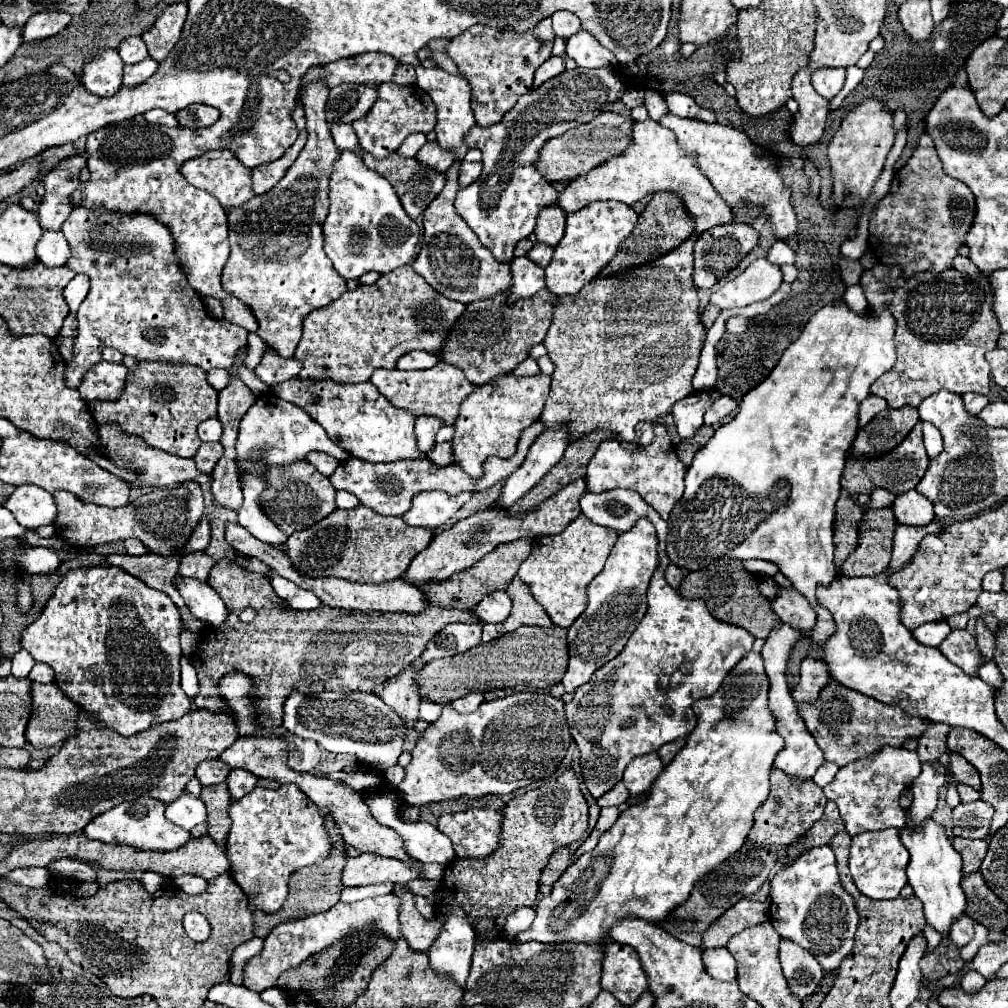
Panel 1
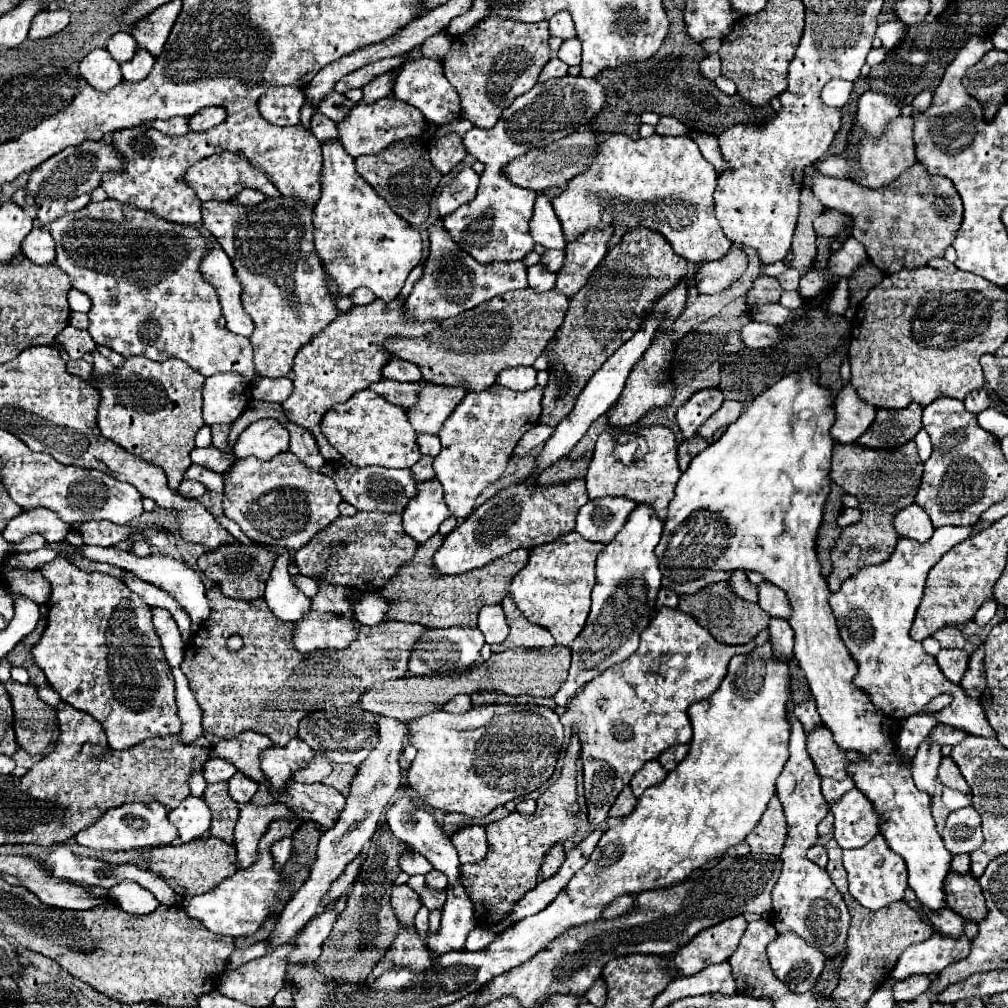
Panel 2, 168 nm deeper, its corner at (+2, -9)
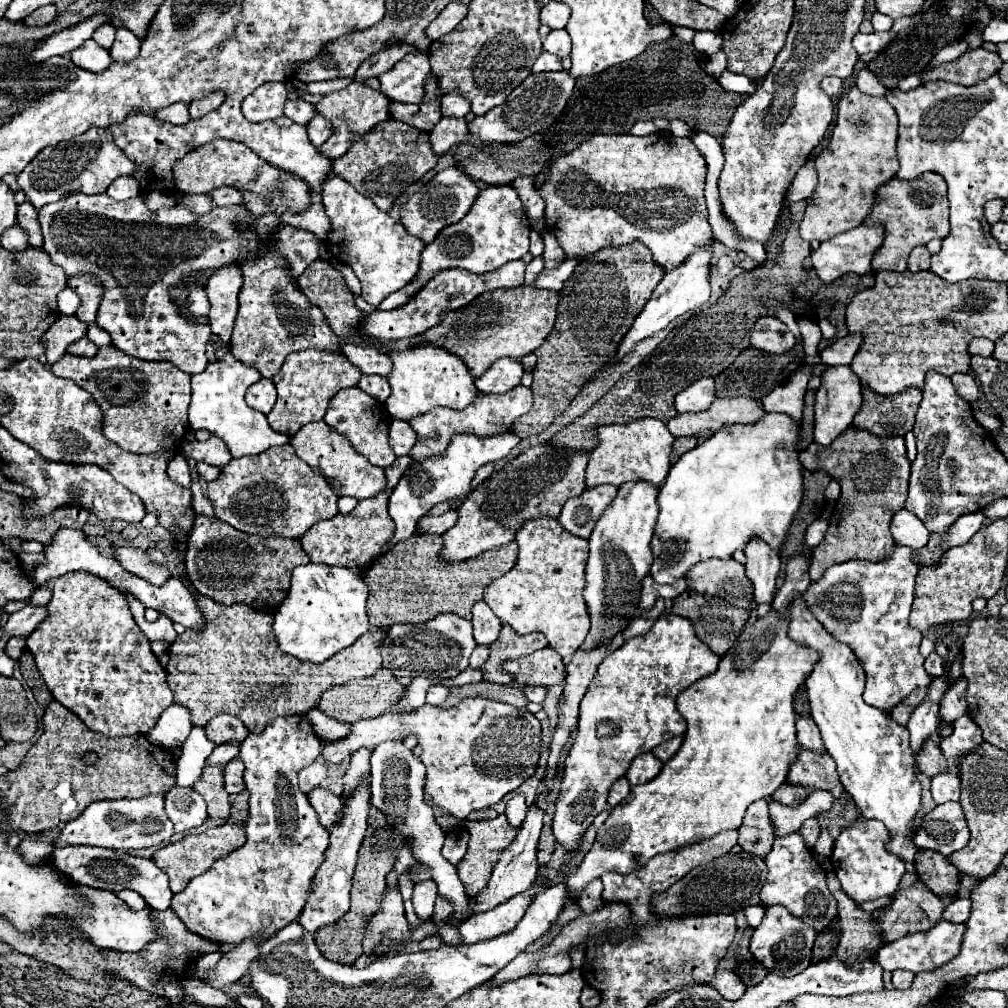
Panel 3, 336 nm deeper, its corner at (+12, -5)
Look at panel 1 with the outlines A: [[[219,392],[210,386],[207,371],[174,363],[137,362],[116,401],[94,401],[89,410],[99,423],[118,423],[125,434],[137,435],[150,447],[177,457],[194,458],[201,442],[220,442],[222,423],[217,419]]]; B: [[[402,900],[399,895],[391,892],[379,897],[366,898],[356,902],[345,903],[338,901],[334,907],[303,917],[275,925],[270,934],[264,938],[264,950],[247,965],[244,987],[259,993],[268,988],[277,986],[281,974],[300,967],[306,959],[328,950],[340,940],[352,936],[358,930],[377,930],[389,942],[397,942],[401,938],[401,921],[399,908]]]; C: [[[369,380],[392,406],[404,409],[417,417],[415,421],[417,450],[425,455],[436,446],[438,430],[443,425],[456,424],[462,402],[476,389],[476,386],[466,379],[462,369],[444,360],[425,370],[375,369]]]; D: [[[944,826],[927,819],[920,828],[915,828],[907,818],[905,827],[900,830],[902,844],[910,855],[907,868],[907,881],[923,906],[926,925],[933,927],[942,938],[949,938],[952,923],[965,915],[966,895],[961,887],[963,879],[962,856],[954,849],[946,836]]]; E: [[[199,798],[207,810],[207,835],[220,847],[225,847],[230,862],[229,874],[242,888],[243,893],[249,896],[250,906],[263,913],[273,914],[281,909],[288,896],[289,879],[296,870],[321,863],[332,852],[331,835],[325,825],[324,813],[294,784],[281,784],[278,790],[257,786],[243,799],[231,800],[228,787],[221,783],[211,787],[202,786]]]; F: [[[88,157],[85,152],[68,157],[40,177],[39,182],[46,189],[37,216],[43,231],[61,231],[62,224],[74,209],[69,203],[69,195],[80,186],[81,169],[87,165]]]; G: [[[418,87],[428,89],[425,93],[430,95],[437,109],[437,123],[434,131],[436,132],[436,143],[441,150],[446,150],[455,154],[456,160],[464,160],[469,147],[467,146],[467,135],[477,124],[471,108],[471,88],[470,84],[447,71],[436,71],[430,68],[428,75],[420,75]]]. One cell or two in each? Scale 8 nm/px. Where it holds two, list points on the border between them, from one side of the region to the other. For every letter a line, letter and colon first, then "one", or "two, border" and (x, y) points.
A: two, border (216, 418), (207, 418), (196, 427), (197, 435), (201, 441)
B: one
C: two, border (417, 418), (421, 415), (429, 415), (443, 424)
D: one
E: two, border (233, 800), (228, 807), (230, 824), (225, 846)
F: one
G: one

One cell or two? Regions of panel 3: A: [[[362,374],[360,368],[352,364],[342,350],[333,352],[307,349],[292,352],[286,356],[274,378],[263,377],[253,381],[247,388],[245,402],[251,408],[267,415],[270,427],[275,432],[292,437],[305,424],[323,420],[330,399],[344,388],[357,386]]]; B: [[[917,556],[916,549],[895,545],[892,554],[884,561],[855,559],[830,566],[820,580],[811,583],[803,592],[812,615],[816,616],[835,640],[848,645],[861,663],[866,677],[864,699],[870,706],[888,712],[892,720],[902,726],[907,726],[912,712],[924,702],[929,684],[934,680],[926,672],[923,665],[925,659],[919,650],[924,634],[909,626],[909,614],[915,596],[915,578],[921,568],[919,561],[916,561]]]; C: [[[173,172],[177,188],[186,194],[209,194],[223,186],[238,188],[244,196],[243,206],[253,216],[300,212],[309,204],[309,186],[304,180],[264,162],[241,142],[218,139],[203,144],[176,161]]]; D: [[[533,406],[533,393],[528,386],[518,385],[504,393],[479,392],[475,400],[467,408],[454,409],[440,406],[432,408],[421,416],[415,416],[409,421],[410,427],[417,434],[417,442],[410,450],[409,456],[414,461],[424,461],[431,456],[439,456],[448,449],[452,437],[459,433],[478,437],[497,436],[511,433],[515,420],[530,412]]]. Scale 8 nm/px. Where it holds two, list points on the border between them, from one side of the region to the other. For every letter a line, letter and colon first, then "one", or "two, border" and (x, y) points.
A: two, border (271, 378), (276, 390), (276, 399), (267, 415)
B: two, border (928, 687), (916, 687), (888, 712)
C: one
D: one

